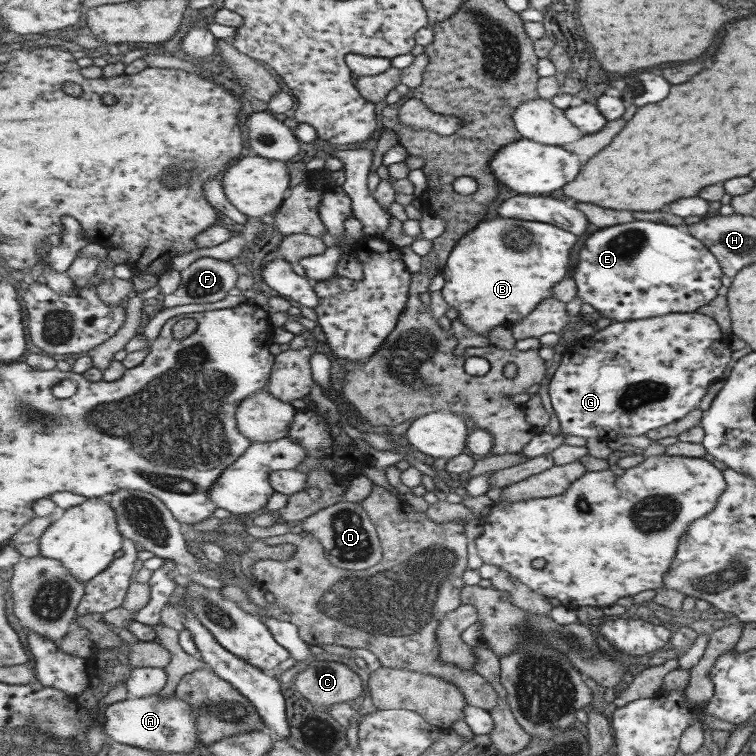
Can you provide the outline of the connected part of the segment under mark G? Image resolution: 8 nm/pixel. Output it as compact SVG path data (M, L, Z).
M699 311L611 322L608 327L596 330L594 335L574 341L562 353L548 383L550 404L556 414L560 434L541 432L521 453L528 457L526 460L551 454L567 436L598 438L601 441L603 436L599 434L607 434L609 441L617 436L643 436L650 430L685 418L700 406L711 386L724 376L723 370L731 360L731 352L729 340L718 320Z

